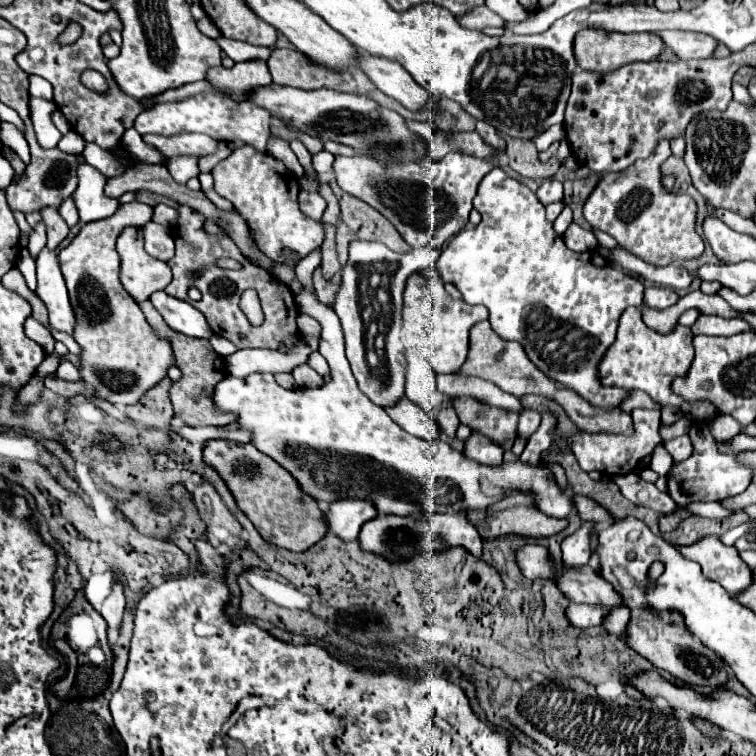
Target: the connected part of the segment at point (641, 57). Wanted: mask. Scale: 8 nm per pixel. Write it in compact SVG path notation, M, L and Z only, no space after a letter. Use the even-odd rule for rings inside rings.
M587 28L575 36L575 60L581 70L591 70L599 74L607 74L631 62L647 62L655 60L663 50L663 42L653 34L621 34L621 32L605 32Z

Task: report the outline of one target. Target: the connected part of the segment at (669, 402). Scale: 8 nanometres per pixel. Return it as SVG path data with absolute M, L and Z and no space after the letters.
M627 308L619 320L617 340L607 350L599 364L599 376L607 386L621 386L629 390L643 390L653 400L663 406L675 406L683 410L689 418L695 420L713 420L715 408L709 402L691 402L689 406L671 392L673 376L683 376L693 360L693 344L691 330L685 326L677 326L671 334L657 334L647 328L641 320L641 308Z

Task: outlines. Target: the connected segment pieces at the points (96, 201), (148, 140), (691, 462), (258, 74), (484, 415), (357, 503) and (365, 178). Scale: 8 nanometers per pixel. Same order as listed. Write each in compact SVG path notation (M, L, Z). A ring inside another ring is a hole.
M79 164L79 184L73 192L73 200L83 224L107 218L117 210L119 202L103 192L105 182L107 178L99 170L89 164Z
M145 134L143 142L157 148L165 162L173 156L207 156L217 152L217 140L203 134L177 134L177 136L155 136Z
M697 424L689 428L689 436L693 440L695 452L689 460L679 462L673 466L671 474L667 476L669 482L669 496L677 502L677 504L689 504L689 502L719 502L727 496L735 496L741 494L749 482L751 482L751 470L745 468L743 464L739 464L733 456L725 456L717 452L717 440L711 436L709 426L707 424ZM677 480L679 480L679 490L677 492Z
M247 60L247 62L239 62L233 68L211 68L207 72L207 80L215 86L215 88L223 88L227 92L233 92L235 98L239 98L241 94L249 92L251 88L257 88L261 84L269 84L271 82L271 72L265 64L265 60Z
M471 396L455 398L455 412L461 424L487 436L503 450L511 450L517 438L517 414L503 408L487 408Z
M335 500L323 512L327 532L345 542L355 540L359 536L361 526L375 516L375 506L365 500Z
M367 154L335 156L333 172L337 184L351 196L361 198L375 210L379 210L405 238L409 246L443 246L443 242L455 236L469 222L473 208L473 196L479 180L499 164L499 154L487 156L487 160L471 158L465 154L447 154L443 162L393 162L391 170L385 170L377 160Z

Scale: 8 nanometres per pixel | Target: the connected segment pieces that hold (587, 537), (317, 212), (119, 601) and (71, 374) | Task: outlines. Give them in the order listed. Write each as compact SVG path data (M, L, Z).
M585 522L575 534L567 536L561 544L563 564L571 564L571 568L581 568L591 558L591 532L593 522Z
M301 190L299 193L299 208L305 216L309 216L315 222L321 222L323 210L325 210L325 200L319 194L309 194Z
M115 584L109 598L101 606L101 616L109 624L109 634L115 636L119 632L119 626L123 622L123 612L125 612L125 596L123 596L123 586Z
M62 362L55 372L55 377L75 382L81 379L81 374L71 362Z

